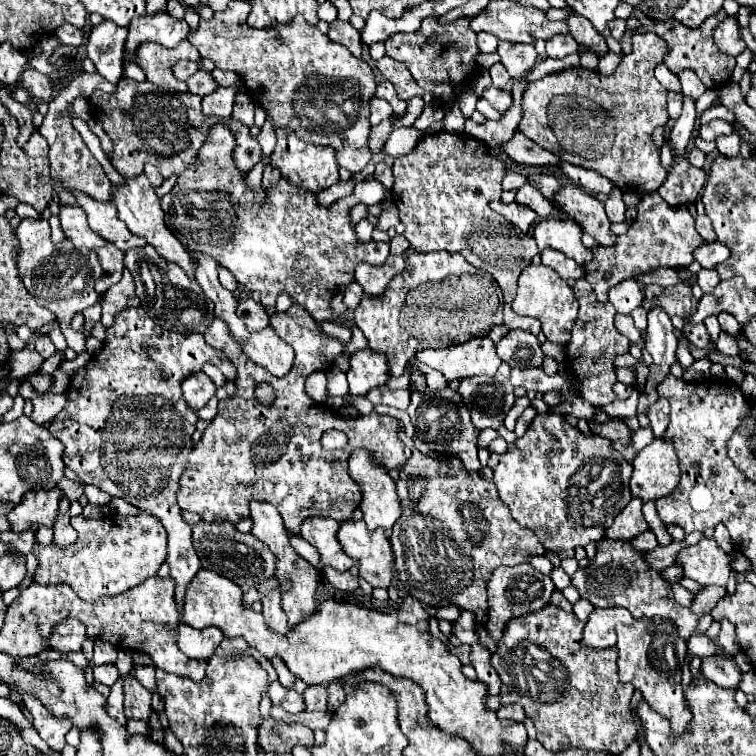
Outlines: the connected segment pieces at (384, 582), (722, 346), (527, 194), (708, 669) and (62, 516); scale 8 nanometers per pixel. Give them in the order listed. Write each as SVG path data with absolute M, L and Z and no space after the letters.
M345 520L339 524L337 540L345 554L359 562L359 576L371 586L389 588L393 578L393 554L385 530L369 530L363 520Z
M725 332L719 334L719 340L717 340L717 350L721 354L727 354L727 356L737 356L739 354L739 342L735 336L729 336Z
M523 184L519 190L517 190L517 196L515 196L515 202L535 210L541 218L547 218L553 214L553 204L539 192L535 190L531 184Z
M713 654L701 660L701 676L723 688L737 688L741 680L741 670L731 656Z
M61 498L59 518L55 520L55 526L53 526L53 544L57 548L69 548L71 544L75 544L75 540L77 540L77 532L69 524L69 502Z

